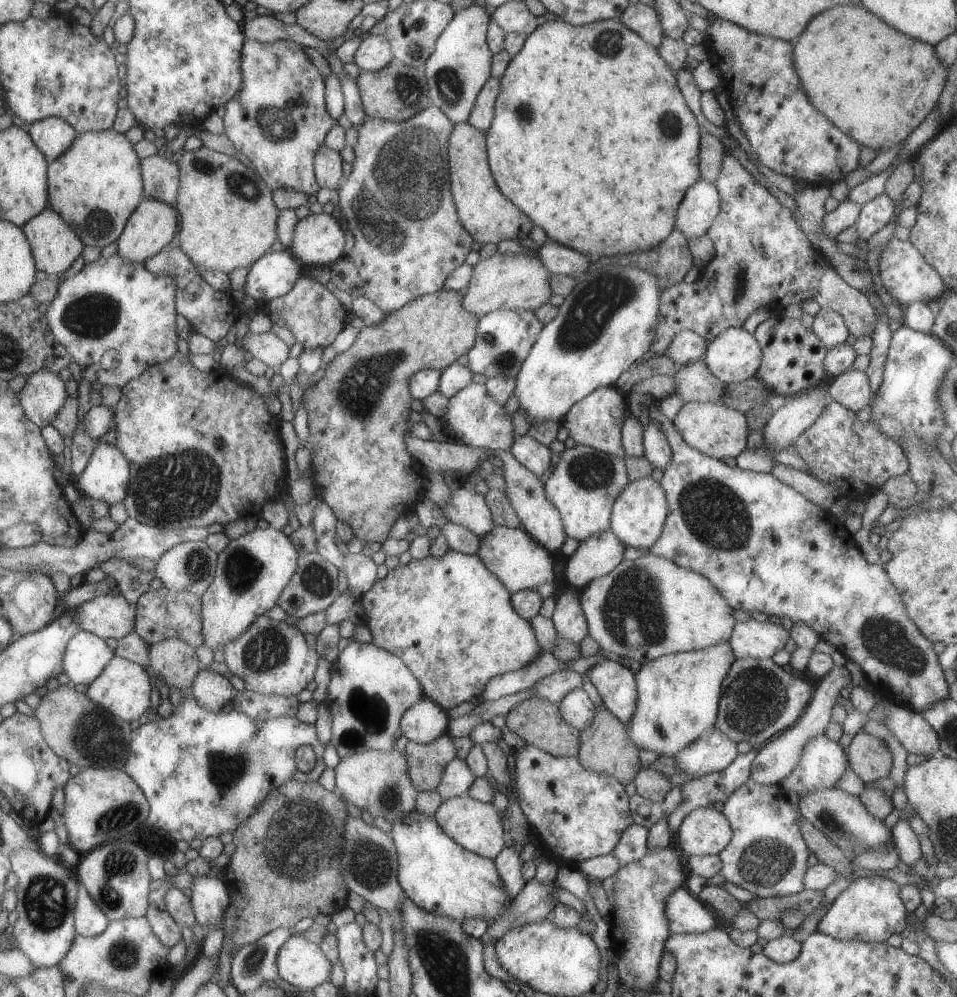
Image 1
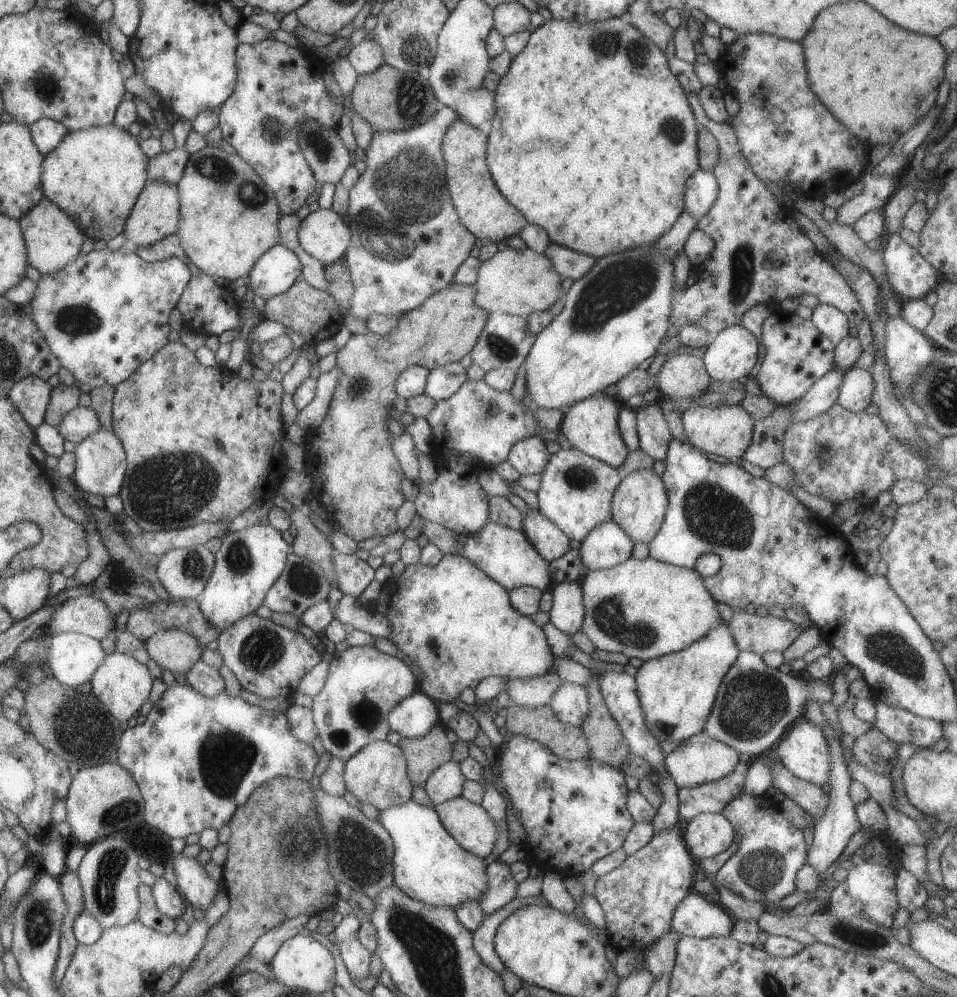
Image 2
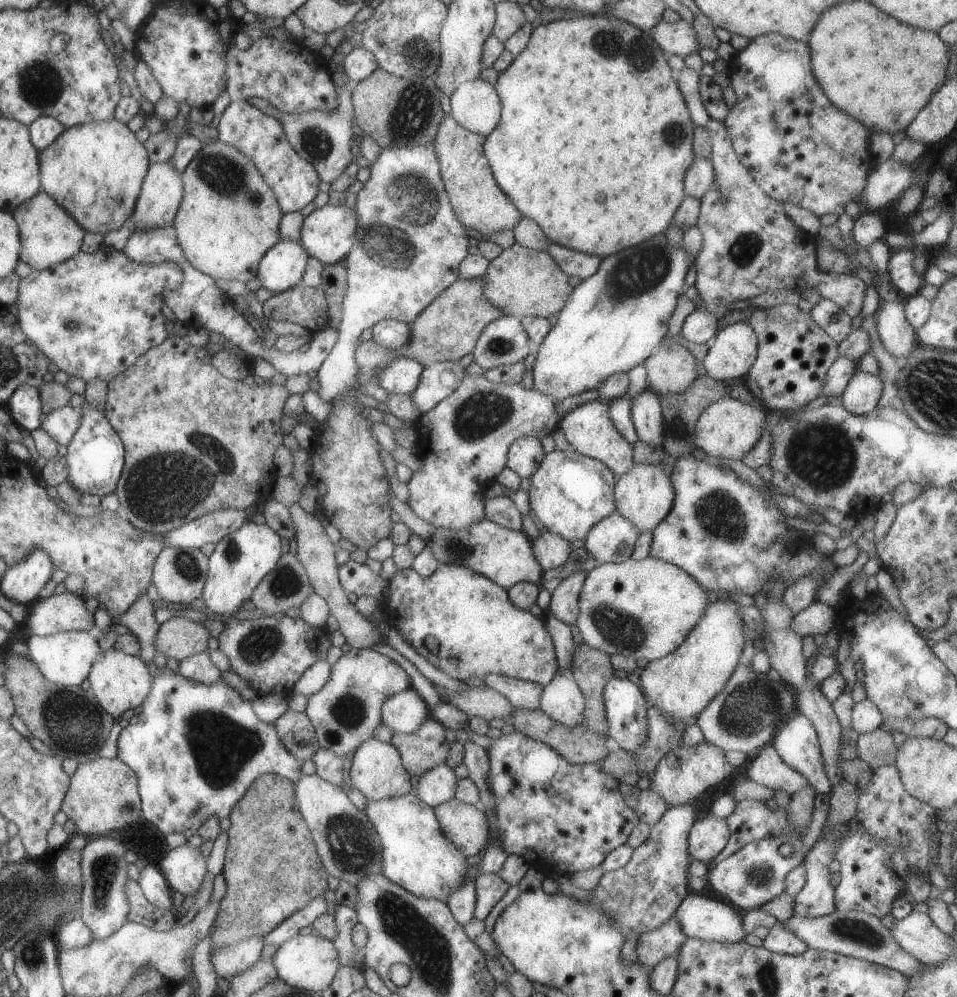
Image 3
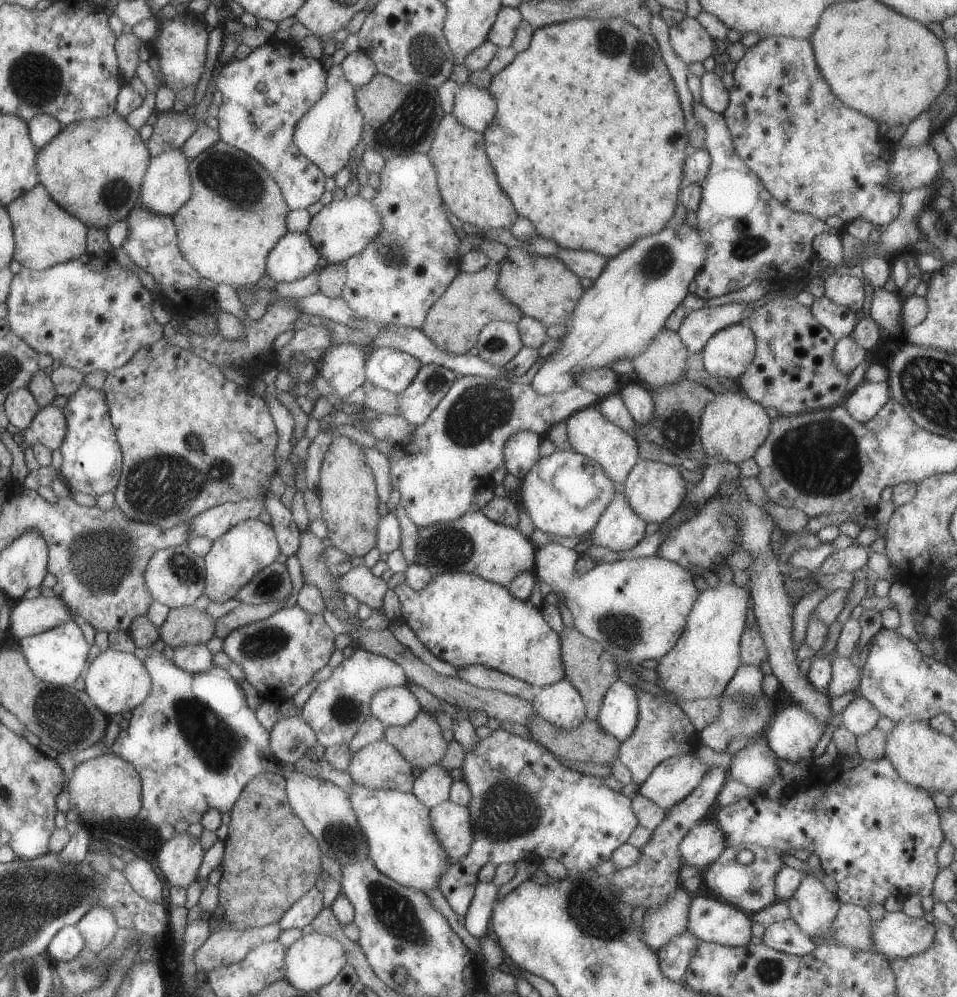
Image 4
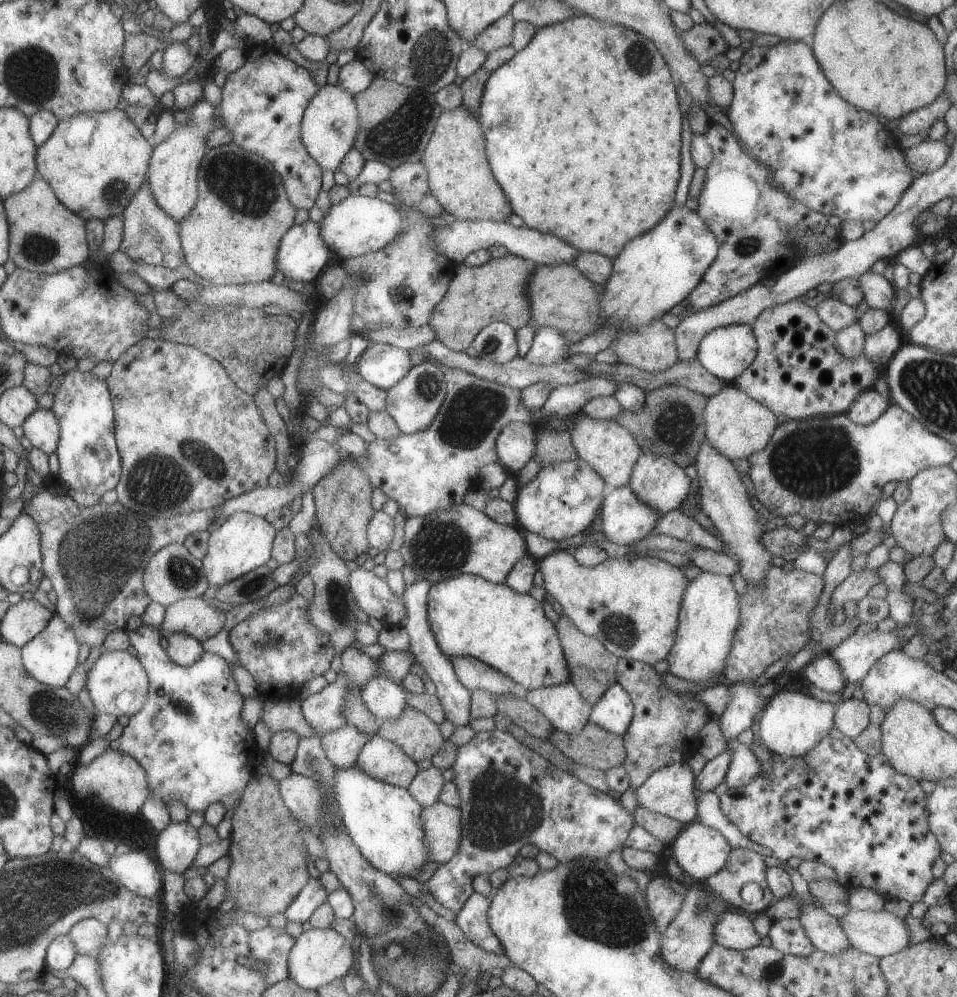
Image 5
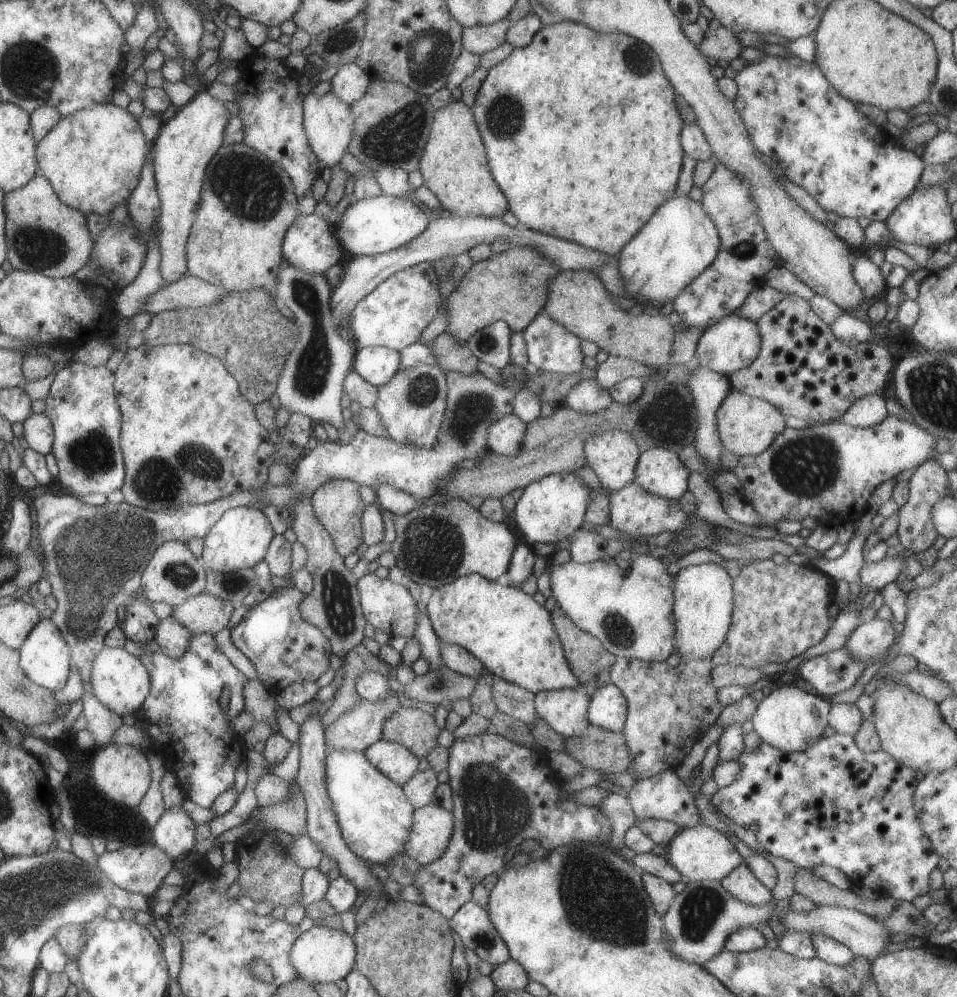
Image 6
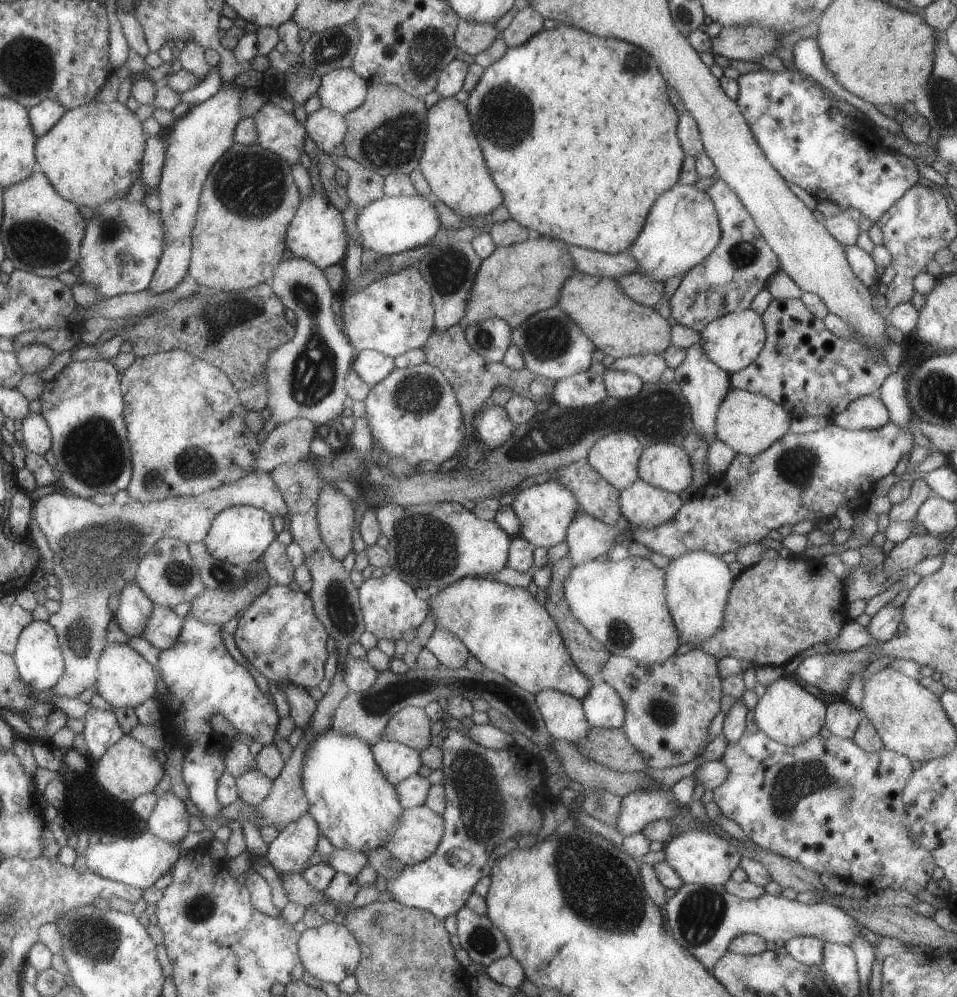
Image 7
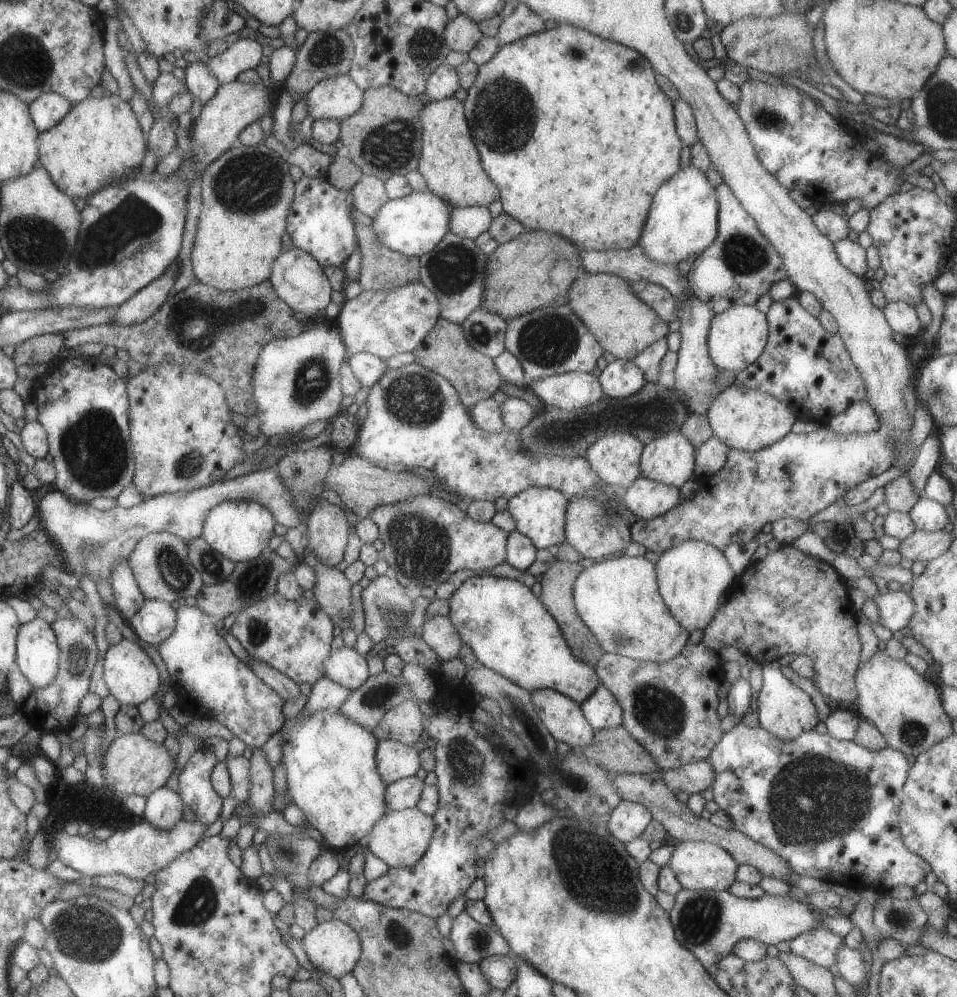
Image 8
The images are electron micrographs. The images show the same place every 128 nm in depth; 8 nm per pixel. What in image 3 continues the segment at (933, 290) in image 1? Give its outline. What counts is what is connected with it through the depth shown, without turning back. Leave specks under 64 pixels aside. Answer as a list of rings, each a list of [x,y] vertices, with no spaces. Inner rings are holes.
[[[902,248],[888,256],[888,282],[895,290],[903,292],[905,296],[919,293],[919,289],[925,284],[923,274],[920,275],[913,269],[914,253],[913,248]]]

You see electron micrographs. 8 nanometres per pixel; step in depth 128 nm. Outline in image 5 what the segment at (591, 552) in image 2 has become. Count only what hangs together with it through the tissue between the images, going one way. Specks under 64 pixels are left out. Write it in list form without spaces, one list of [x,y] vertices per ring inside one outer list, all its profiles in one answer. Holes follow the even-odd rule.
[[[607,486],[600,514],[602,534],[618,545],[632,545],[647,536],[655,521],[663,516],[641,504],[628,486]]]

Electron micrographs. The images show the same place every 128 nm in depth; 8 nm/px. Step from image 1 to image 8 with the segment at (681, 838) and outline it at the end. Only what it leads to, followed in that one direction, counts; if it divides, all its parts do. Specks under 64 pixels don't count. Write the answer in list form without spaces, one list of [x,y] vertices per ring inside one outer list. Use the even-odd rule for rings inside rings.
[[[681,842],[672,843],[673,853],[668,861],[677,882],[687,890],[725,891],[736,881],[735,872],[737,864],[723,848],[711,842]]]

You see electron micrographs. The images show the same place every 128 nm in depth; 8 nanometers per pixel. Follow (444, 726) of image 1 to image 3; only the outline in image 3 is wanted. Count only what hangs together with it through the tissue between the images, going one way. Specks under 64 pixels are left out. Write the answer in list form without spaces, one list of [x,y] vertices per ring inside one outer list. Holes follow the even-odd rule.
[[[414,688],[388,696],[380,711],[381,723],[401,734],[416,731],[430,714],[428,705]]]

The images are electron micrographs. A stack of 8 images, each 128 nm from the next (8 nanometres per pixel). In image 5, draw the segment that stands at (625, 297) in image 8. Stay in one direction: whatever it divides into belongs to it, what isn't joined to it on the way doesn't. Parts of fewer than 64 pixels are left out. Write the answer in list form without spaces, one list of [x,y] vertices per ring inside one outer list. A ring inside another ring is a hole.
[[[571,263],[558,265],[537,265],[526,282],[526,296],[530,306],[530,318],[541,327],[560,331],[573,330],[581,338],[602,326],[598,316],[598,294],[592,282]],[[660,319],[631,333],[619,334],[611,345],[619,363],[648,373],[658,373],[678,360],[674,332]]]

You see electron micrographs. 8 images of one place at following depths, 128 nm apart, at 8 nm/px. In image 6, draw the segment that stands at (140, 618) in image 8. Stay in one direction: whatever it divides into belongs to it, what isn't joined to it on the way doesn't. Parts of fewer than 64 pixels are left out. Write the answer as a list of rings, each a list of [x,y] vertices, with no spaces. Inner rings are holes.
[[[173,617],[158,619],[154,641],[159,646],[159,651],[172,659],[178,659],[185,654],[189,639],[192,634],[181,626]]]

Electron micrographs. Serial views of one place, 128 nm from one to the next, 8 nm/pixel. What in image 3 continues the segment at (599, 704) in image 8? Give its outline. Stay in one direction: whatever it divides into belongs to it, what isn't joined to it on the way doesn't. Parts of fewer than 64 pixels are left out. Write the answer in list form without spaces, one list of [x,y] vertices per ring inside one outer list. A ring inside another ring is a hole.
[[[612,676],[604,686],[602,697],[608,724],[608,736],[617,742],[619,749],[630,753],[640,749],[648,735],[647,704],[640,688],[628,679]]]

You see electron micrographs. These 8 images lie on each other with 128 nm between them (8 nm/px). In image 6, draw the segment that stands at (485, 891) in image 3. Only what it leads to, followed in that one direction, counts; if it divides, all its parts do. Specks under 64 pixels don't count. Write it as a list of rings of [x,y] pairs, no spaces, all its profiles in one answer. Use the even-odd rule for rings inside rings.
[[[470,899],[462,904],[448,921],[453,932],[459,936],[464,948],[469,951],[473,950],[480,960],[485,960],[494,967],[510,959],[508,948],[491,924],[486,907],[482,907],[477,901]]]

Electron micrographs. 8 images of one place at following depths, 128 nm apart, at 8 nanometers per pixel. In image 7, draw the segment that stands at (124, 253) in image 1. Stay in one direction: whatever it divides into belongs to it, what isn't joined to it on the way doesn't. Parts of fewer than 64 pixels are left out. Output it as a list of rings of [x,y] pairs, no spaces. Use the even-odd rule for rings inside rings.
[[[233,83],[221,85],[223,87],[220,86],[214,95],[190,107],[163,132],[166,142],[165,160],[156,189],[160,200],[158,215],[163,225],[164,241],[149,284],[149,289],[156,293],[173,289],[188,271],[192,249],[191,230],[195,224],[203,181],[221,153],[233,143],[232,134],[239,120],[239,99],[243,90],[239,87],[234,89]]]

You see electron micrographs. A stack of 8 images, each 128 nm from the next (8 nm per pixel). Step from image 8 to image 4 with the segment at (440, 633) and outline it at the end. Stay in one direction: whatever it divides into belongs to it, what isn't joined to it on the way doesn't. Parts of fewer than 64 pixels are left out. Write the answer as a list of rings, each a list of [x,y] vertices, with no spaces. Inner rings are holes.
[[[481,665],[463,667],[457,670],[457,674],[462,681],[468,682],[473,686],[482,689],[498,690],[499,692],[526,700],[531,704],[533,697],[538,691],[538,688],[525,681]]]

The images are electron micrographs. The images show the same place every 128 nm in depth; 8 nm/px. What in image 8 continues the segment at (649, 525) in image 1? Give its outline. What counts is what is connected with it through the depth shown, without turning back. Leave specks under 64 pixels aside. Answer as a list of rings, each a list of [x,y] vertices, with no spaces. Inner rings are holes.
[[[667,432],[642,447],[640,475],[659,484],[680,486],[694,473],[695,450],[681,432]]]

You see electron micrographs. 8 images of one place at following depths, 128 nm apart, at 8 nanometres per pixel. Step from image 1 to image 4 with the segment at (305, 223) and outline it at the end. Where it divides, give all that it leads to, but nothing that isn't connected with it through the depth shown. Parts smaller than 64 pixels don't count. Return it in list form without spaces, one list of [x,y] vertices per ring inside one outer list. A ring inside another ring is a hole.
[[[343,197],[338,201],[331,201],[311,217],[306,231],[309,242],[325,258],[328,264],[343,263],[350,256],[361,252],[364,246],[381,230],[381,221],[376,208],[371,201],[355,197]]]

